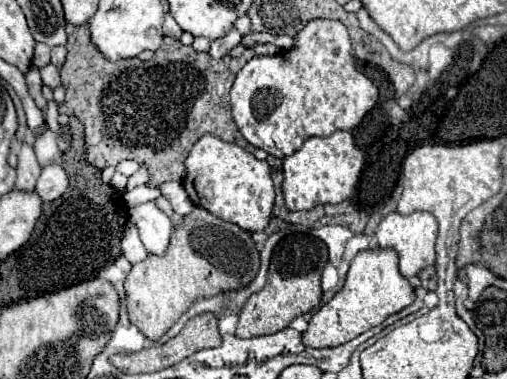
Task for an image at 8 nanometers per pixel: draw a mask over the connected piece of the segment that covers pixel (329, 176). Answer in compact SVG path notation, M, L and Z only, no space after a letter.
M335 131L329 137L307 139L297 153L283 159L283 193L287 207L291 211L301 211L349 199L357 189L364 164L364 153L353 143L349 131Z

